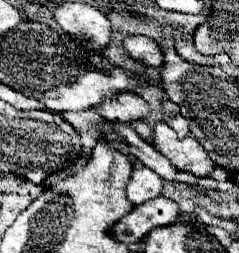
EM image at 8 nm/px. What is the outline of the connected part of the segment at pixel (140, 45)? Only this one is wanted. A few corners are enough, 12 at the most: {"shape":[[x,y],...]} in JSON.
{"shape":[[129,35],[123,45],[133,59],[161,67],[155,39]]}

